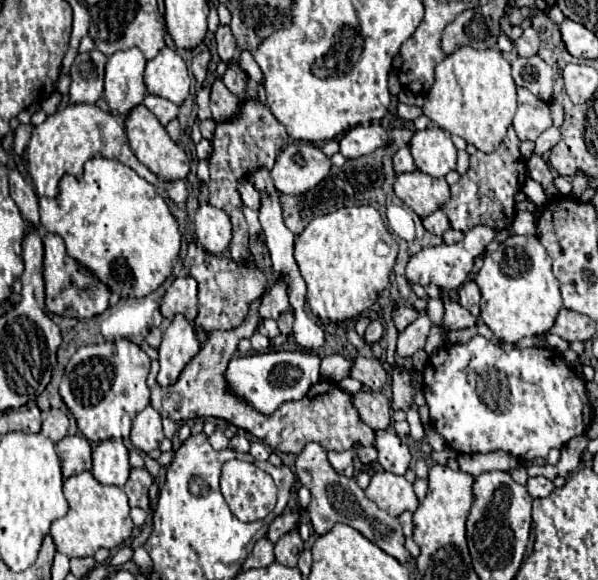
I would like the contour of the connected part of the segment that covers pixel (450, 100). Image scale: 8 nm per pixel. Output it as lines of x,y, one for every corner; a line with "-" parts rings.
459,47
457,51
447,55
441,63
435,65
435,81
425,97
423,115
429,117
433,123
437,123
441,129
463,137
469,145
475,145
479,151
491,153
503,141
513,121
513,115
517,109
515,99
517,99
517,93
515,93
515,81
511,77
511,65
503,59
499,49
479,51
473,47

